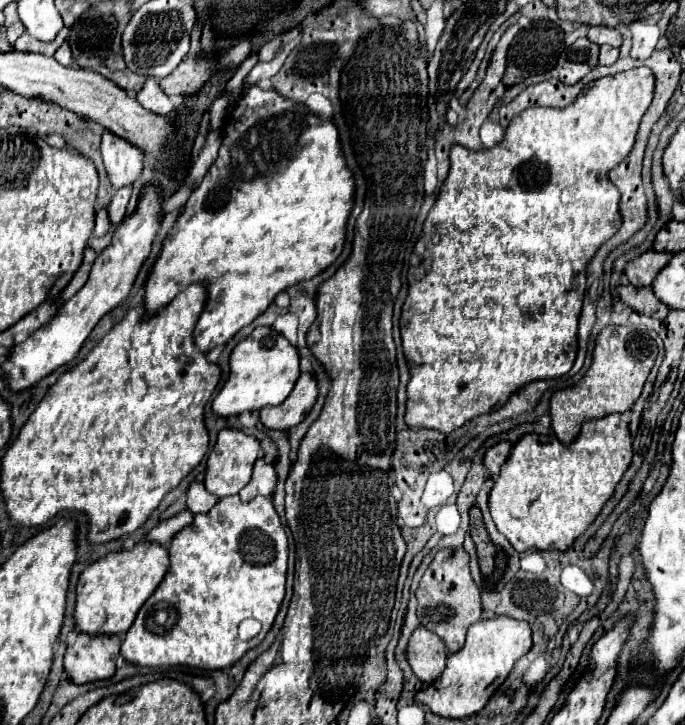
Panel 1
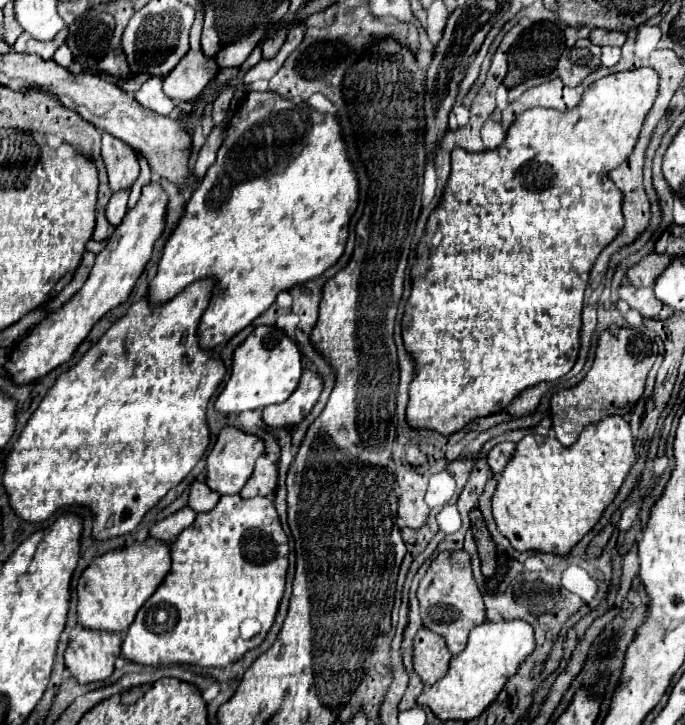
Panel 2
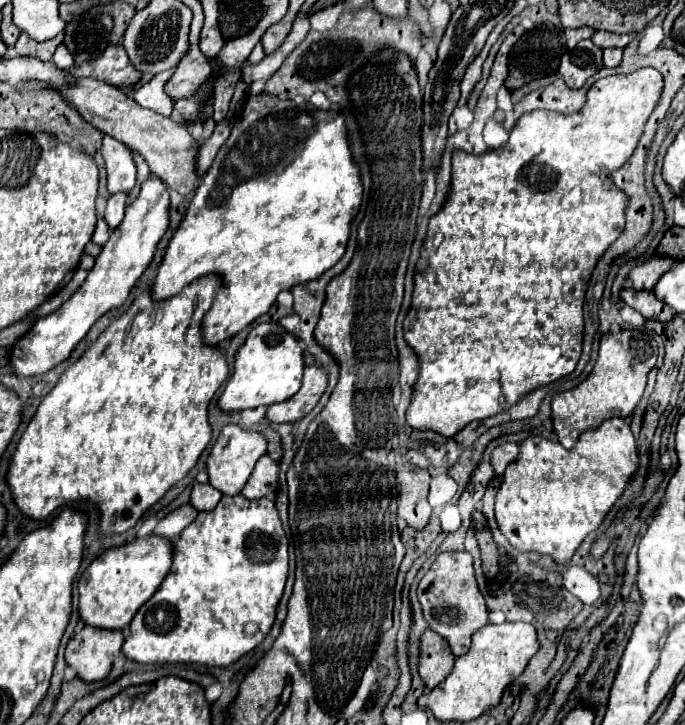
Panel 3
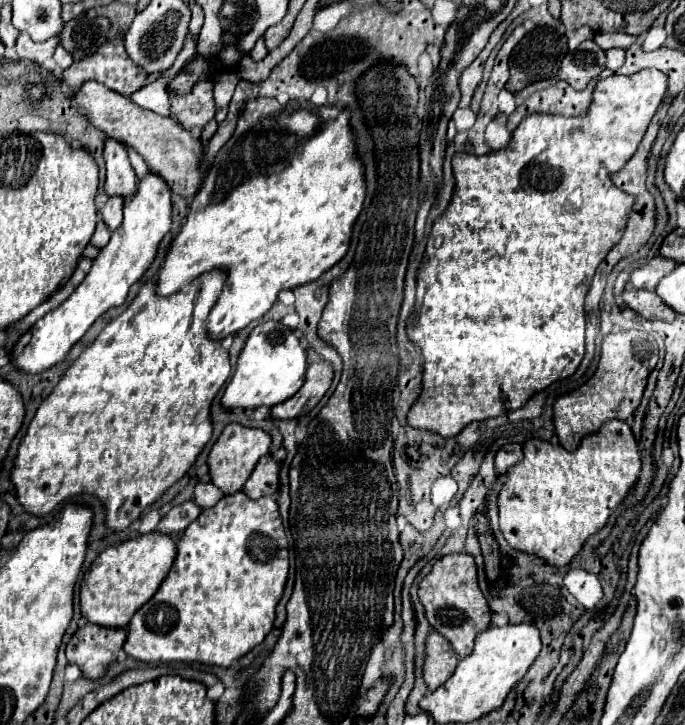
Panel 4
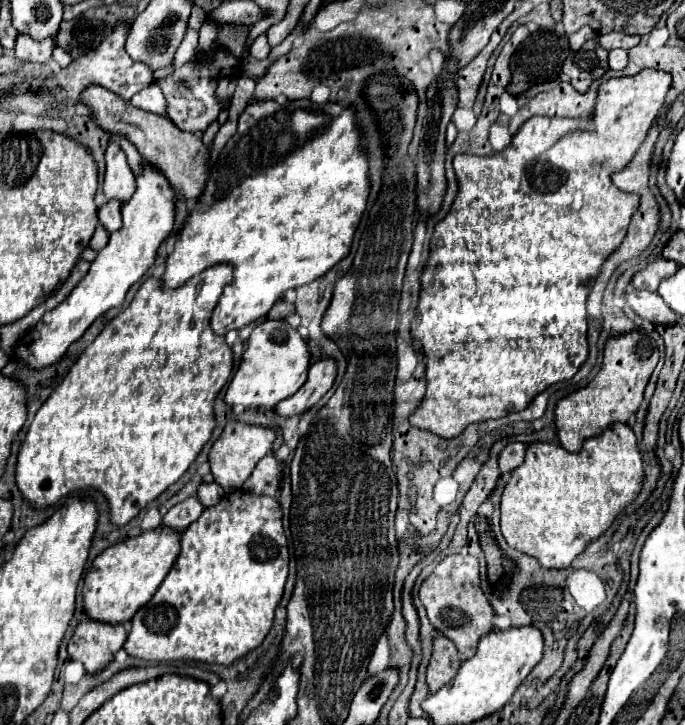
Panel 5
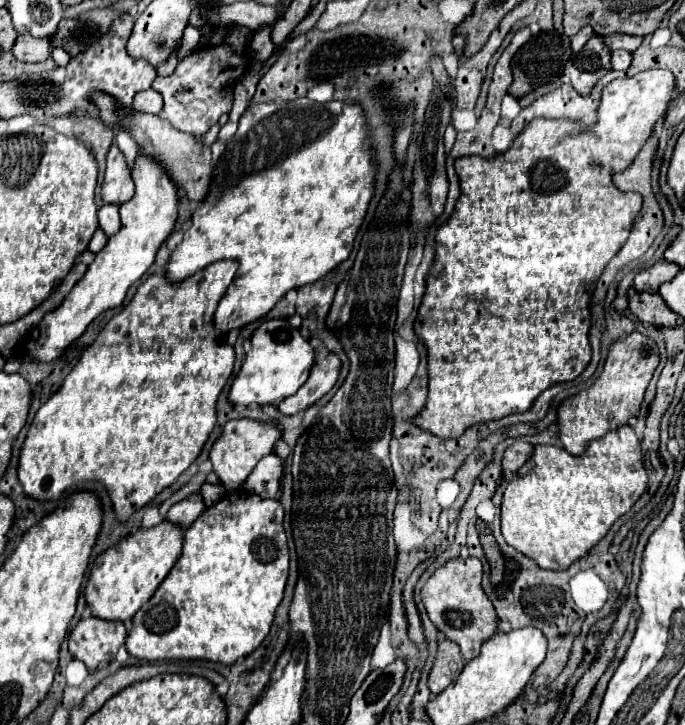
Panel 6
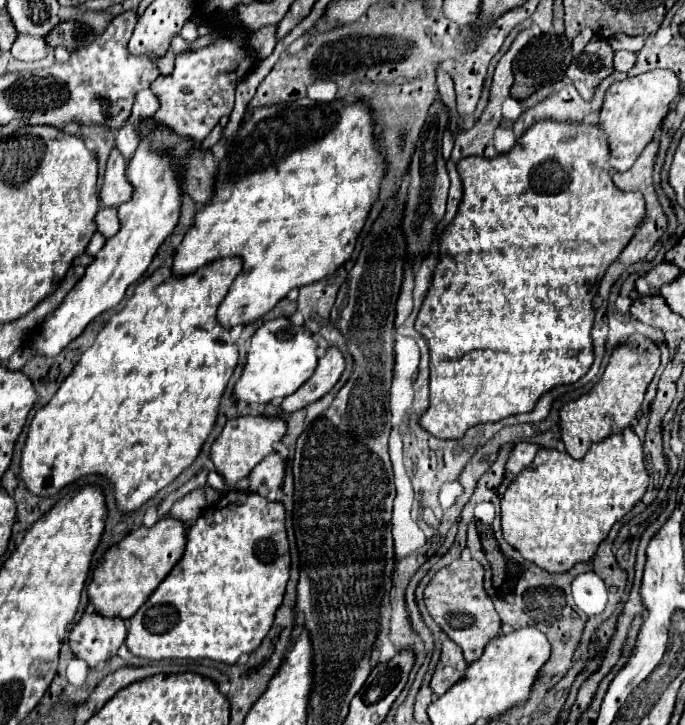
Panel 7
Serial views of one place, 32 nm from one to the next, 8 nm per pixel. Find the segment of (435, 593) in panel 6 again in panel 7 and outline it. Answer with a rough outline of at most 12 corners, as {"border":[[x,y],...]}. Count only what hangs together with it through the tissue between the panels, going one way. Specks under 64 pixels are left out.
{"border":[[454,560],[424,588],[432,620],[466,662],[500,634],[478,560]]}

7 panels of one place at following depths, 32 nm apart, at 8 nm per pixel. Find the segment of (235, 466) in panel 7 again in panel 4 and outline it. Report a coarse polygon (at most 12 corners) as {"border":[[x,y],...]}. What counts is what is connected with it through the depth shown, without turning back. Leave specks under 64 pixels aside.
{"border":[[228,424],[208,456],[210,480],[240,492],[268,454],[260,428]]}

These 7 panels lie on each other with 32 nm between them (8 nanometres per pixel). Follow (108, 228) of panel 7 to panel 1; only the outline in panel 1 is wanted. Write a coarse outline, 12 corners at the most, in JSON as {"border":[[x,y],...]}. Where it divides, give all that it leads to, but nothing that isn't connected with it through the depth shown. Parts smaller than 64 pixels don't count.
{"border":[[132,184],[116,190],[108,214],[112,224],[122,222],[132,196]]}

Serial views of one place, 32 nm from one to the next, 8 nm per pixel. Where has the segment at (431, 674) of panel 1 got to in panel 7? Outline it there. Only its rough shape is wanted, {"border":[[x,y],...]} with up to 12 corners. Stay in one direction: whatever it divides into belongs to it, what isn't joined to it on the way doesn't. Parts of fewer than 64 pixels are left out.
{"border":[[444,640],[432,680],[432,692],[442,696],[468,664],[460,646]]}

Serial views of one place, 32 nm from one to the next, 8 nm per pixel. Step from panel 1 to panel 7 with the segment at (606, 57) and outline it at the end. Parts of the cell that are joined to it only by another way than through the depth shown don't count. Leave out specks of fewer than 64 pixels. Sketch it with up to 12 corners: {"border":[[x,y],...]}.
{"border":[[614,52],[614,70],[628,72],[634,64],[634,52]]}

